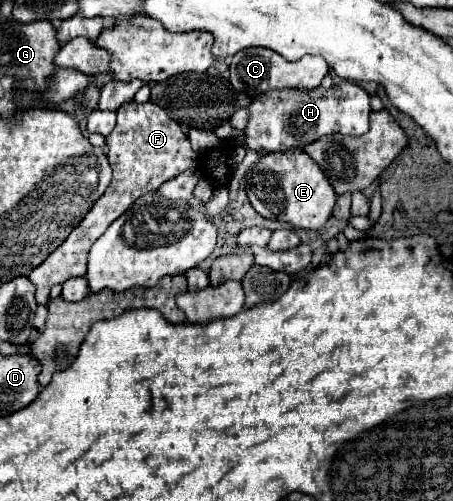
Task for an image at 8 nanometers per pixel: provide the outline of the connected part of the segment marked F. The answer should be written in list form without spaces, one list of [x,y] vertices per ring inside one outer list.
[[[127,102],[117,110],[117,126],[107,136],[107,158],[113,170],[113,180],[107,186],[105,194],[93,204],[91,212],[83,218],[83,224],[67,236],[67,240],[35,270],[31,270],[29,280],[37,288],[37,302],[45,304],[49,298],[49,288],[53,284],[63,284],[69,278],[85,276],[87,272],[87,254],[91,244],[109,228],[109,224],[121,216],[143,192],[157,190],[163,182],[175,178],[179,172],[191,168],[197,160],[197,152],[193,152],[187,136],[181,126],[169,118],[169,114],[153,102]]]

